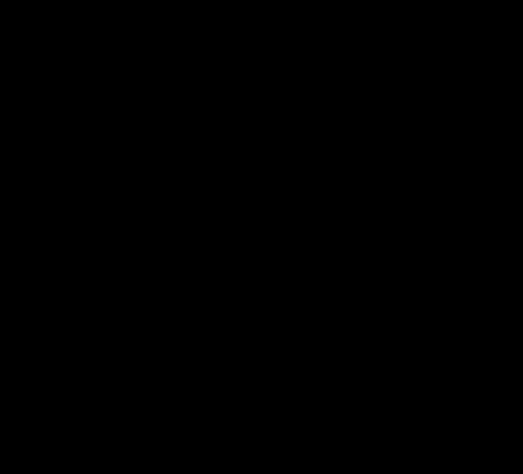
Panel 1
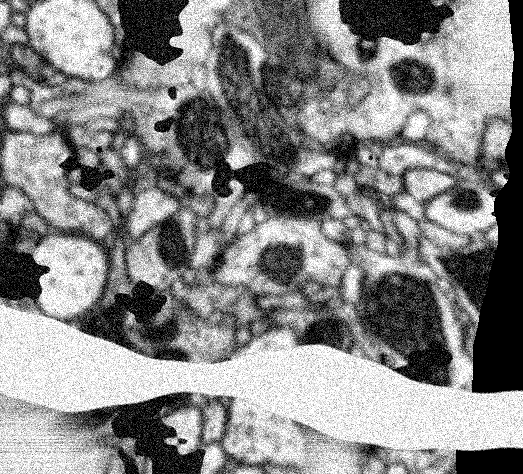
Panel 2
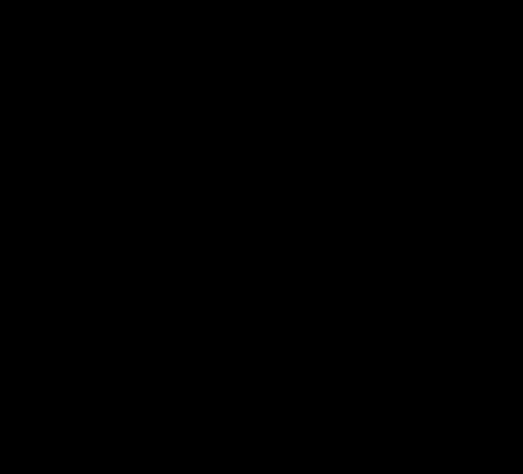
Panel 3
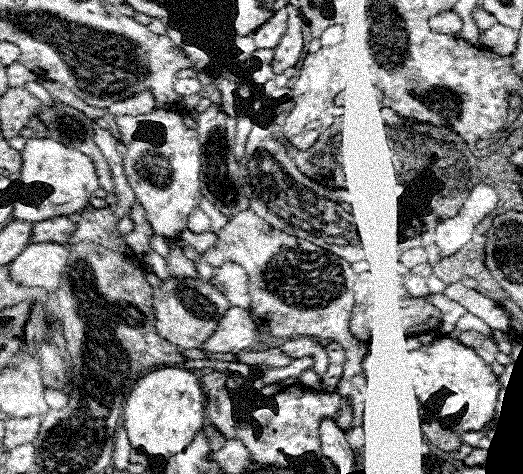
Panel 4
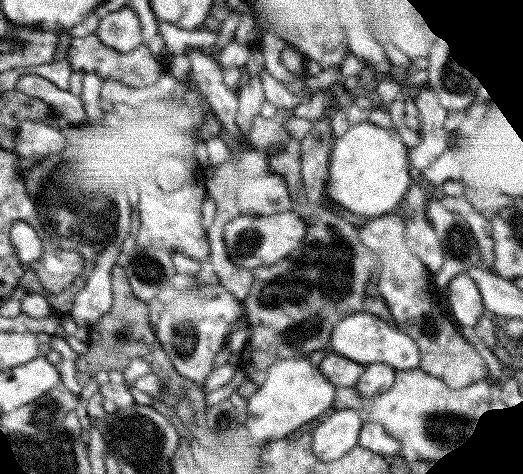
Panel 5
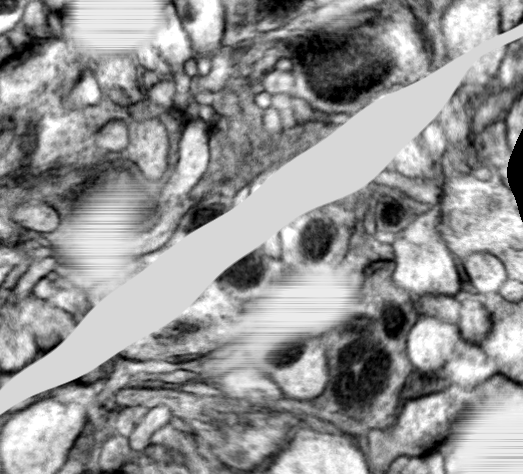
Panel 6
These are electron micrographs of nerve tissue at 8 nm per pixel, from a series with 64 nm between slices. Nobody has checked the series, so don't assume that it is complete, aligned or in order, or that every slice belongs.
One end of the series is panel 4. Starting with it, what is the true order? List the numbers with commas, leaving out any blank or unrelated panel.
4, 2, 6, 5

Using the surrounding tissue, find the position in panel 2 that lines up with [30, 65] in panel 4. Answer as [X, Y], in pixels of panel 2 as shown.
[386, 456]

